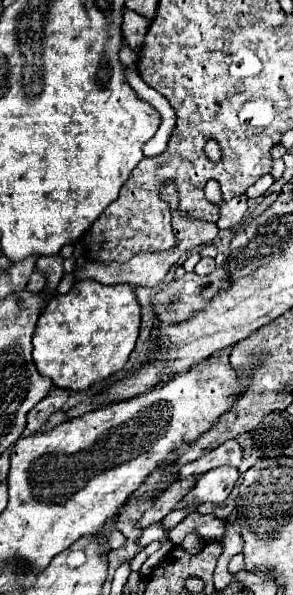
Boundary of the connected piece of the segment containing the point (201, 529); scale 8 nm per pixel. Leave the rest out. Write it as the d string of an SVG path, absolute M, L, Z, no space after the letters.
M191 513L177 527L173 527L169 531L169 539L171 539L171 543L179 545L189 533L197 533L205 541L213 541L213 539L221 541L223 539L223 533L225 533L225 527L223 527L223 521L217 519L215 515Z

